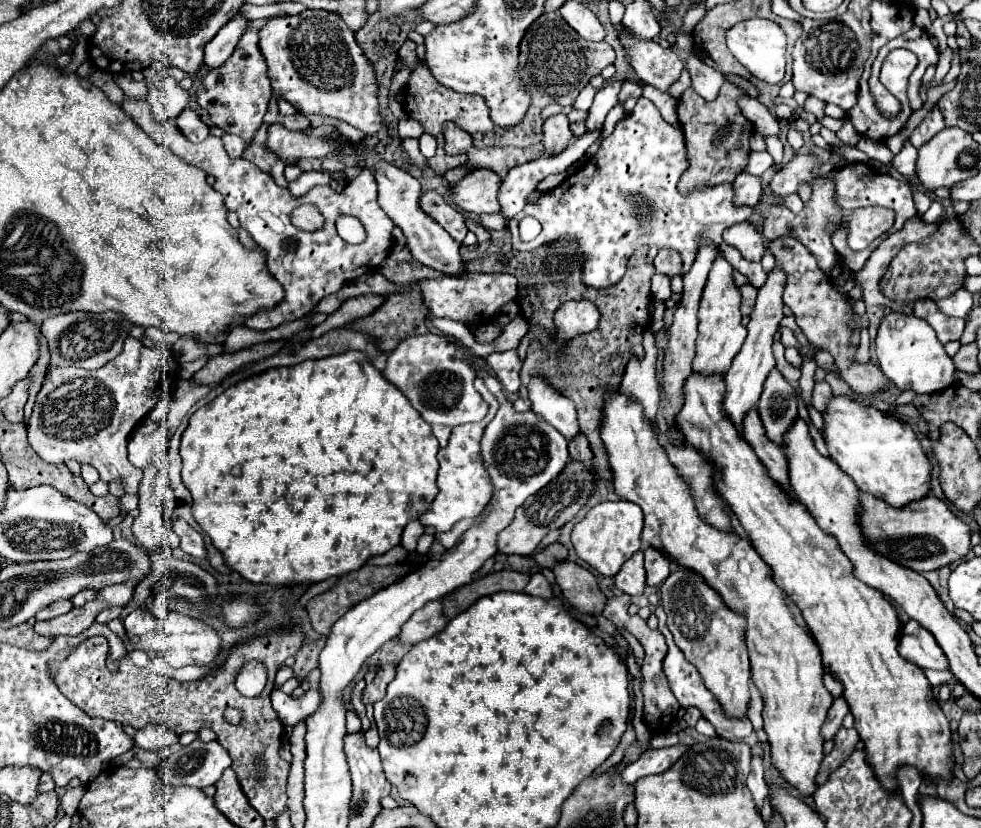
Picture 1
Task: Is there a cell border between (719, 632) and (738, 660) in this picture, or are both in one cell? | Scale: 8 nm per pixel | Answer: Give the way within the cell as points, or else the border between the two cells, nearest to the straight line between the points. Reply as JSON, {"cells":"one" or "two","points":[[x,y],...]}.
{"cells":"one","points":[[730,660]]}

